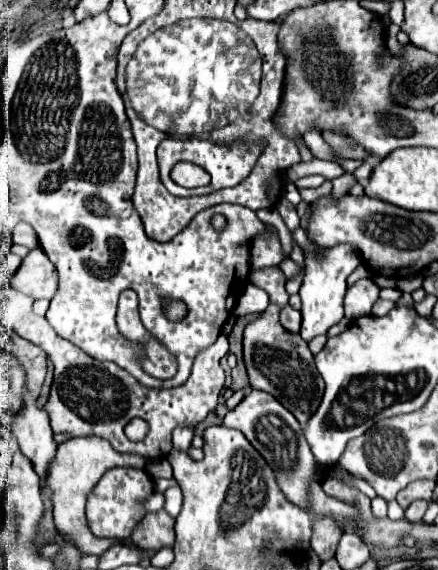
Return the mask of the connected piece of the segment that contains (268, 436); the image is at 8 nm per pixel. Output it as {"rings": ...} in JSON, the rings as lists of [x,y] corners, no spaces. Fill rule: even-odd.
{"rings":[[[252,390],[244,396],[244,400],[226,414],[224,424],[228,428],[240,430],[248,442],[262,454],[262,458],[276,470],[280,488],[284,494],[298,506],[308,506],[308,482],[314,474],[314,456],[302,436],[302,428],[298,420],[268,392]],[[292,470],[292,472],[284,472]]]}

